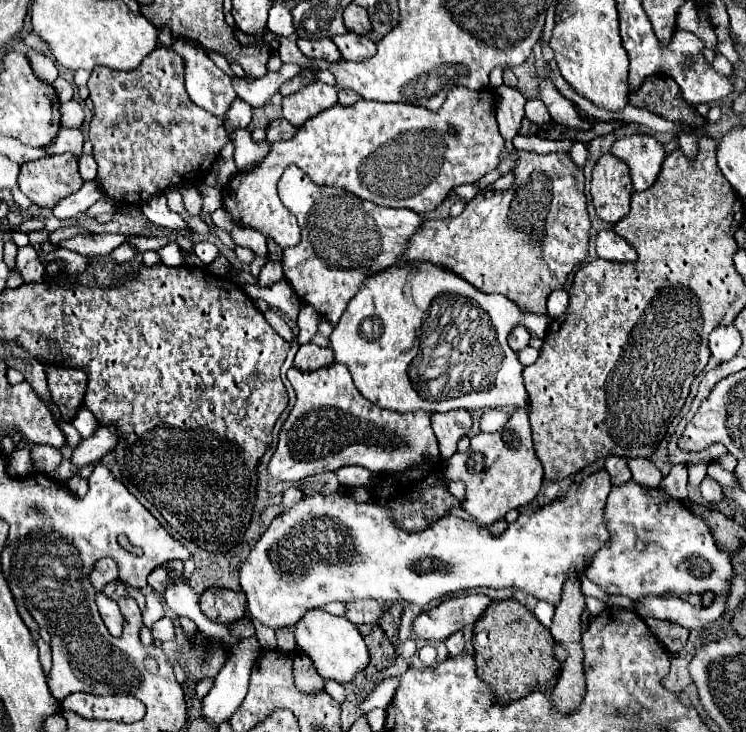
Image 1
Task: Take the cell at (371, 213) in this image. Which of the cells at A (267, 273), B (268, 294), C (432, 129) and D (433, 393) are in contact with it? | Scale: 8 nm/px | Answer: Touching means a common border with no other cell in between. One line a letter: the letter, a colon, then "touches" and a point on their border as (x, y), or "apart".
A: touches (282, 268)
B: touches (292, 288)
C: touches (328, 185)
D: touches (362, 286)

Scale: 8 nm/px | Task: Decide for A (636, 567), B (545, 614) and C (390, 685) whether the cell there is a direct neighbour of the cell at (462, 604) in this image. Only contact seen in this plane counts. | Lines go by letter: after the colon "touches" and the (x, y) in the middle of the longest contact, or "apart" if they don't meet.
A: apart
B: apart
C: apart

